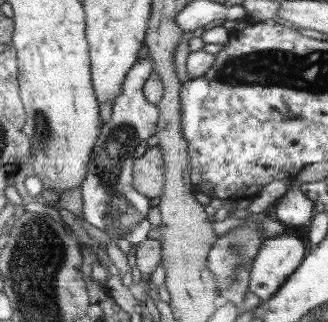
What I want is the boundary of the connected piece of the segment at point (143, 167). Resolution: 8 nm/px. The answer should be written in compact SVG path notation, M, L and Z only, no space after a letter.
M154 145L148 147L140 158L134 159L131 185L147 199L159 198L165 183L164 174L163 156Z

